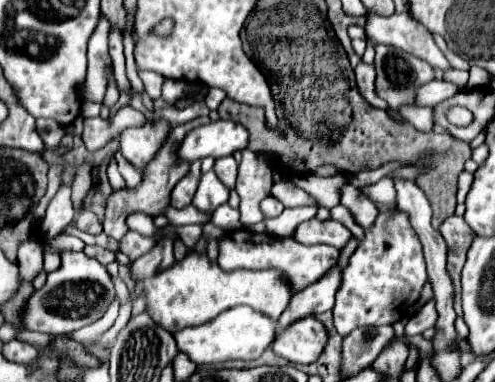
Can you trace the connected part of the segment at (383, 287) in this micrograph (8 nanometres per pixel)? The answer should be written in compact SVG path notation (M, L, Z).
M397 208L381 212L375 226L365 230L363 242L343 272L343 284L337 292L337 302L333 308L337 332L345 338L351 330L361 326L381 326L401 320L419 300L425 282L427 272L421 242L411 228L407 214Z

